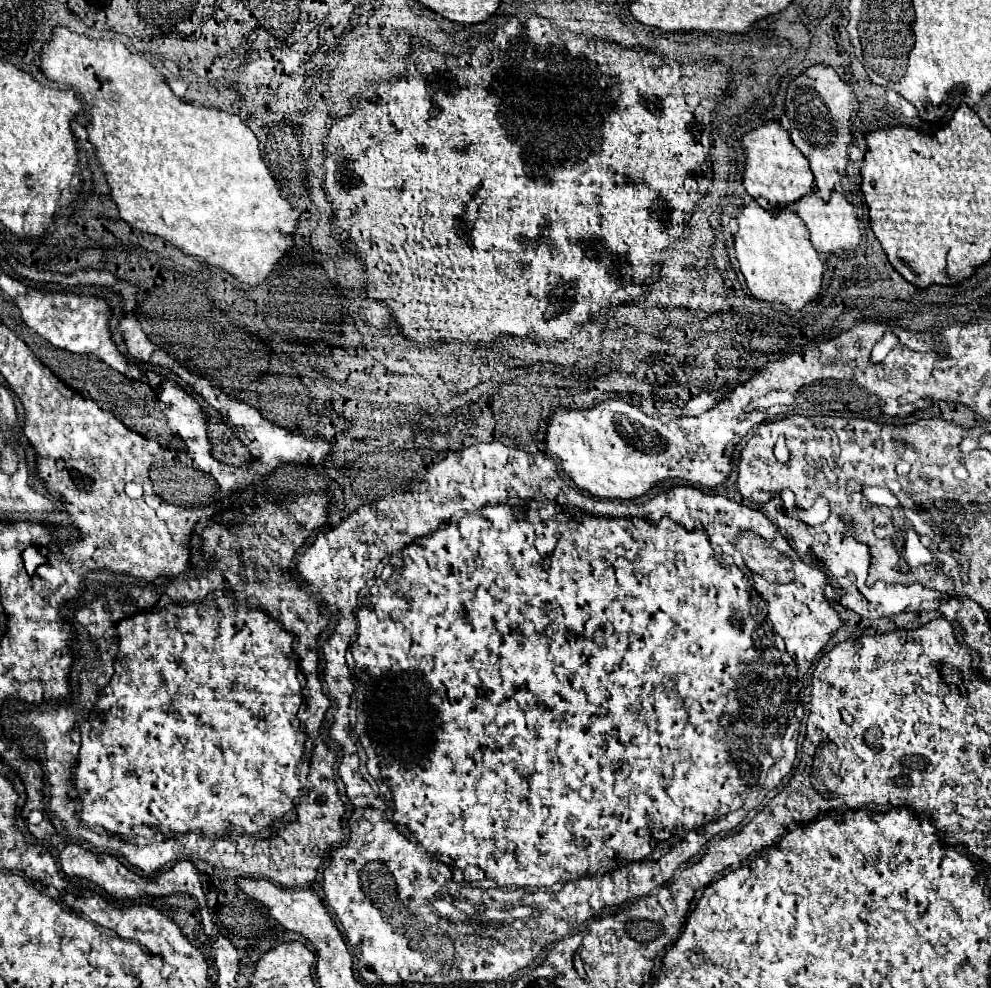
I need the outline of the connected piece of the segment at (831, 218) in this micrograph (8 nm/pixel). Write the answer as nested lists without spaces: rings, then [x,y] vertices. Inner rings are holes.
[[[838,186],[836,190],[832,190],[830,200],[824,202],[814,190],[806,196],[802,196],[800,200],[796,200],[790,206],[808,226],[810,230],[810,242],[812,246],[822,252],[822,254],[832,254],[832,252],[852,252],[858,242],[860,242],[860,222],[856,216],[854,206],[846,200],[846,196],[842,194],[842,188]]]

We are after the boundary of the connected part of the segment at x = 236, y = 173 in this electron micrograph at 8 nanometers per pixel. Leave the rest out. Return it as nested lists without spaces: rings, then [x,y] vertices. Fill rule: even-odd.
[[[56,26],[52,32],[52,38],[44,44],[42,52],[40,52],[40,72],[58,84],[68,84],[72,90],[80,92],[80,100],[82,104],[90,110],[90,126],[86,126],[88,132],[88,142],[94,146],[96,150],[96,160],[102,166],[102,172],[106,176],[106,182],[110,186],[110,196],[116,202],[118,210],[120,210],[120,218],[124,222],[128,222],[134,228],[140,228],[142,232],[150,232],[156,236],[162,236],[164,240],[168,240],[170,244],[178,246],[180,250],[184,250],[186,254],[192,256],[202,256],[204,260],[212,258],[212,264],[230,272],[232,276],[236,276],[240,282],[246,282],[250,286],[260,284],[270,270],[274,268],[274,264],[282,258],[282,254],[292,246],[292,234],[296,232],[296,224],[298,224],[298,212],[294,212],[294,208],[290,208],[290,202],[286,202],[286,198],[282,198],[282,192],[278,190],[274,176],[270,174],[268,166],[262,162],[260,158],[260,150],[258,150],[258,138],[254,136],[254,132],[240,120],[240,116],[230,114],[226,110],[218,110],[218,108],[208,108],[208,106],[196,106],[190,102],[180,100],[170,86],[166,84],[164,76],[140,54],[132,54],[122,42],[110,40],[94,40],[76,32],[70,32],[64,26]]]

